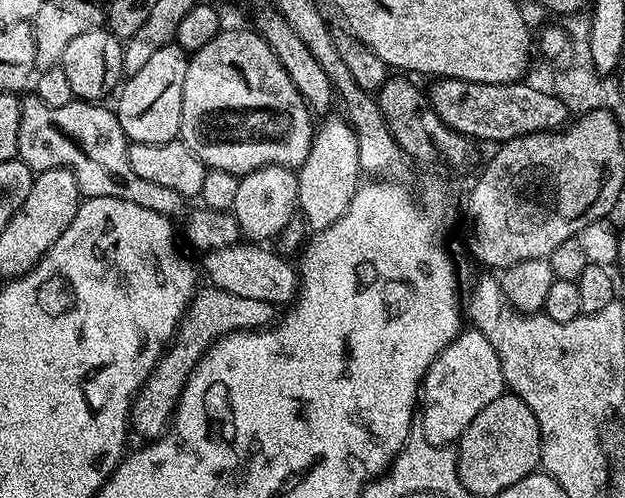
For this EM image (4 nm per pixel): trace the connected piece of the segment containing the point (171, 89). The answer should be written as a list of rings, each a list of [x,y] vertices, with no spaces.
[[[170,45],[158,49],[139,73],[124,80],[116,96],[115,110],[126,139],[134,143],[170,143],[180,136],[183,77],[187,77],[189,60],[190,56],[182,47]]]

